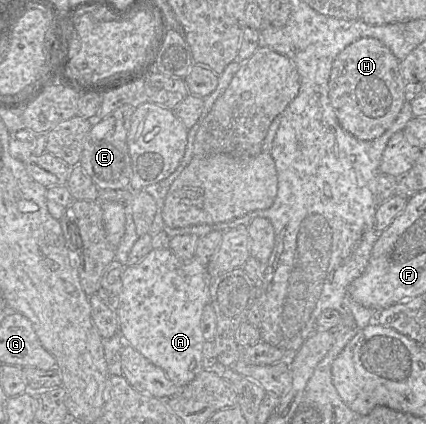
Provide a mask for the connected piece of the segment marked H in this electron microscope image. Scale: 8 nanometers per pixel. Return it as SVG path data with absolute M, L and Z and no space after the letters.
M361 38L335 57L328 95L340 126L359 140L372 141L382 136L396 120L406 101L406 83L400 71L400 60L389 48L378 39Z

